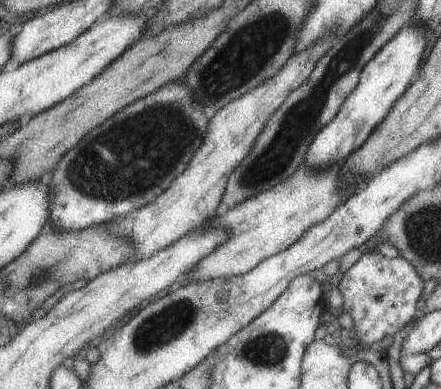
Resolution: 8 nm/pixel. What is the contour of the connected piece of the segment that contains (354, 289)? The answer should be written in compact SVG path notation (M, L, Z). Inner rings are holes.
M375 250L363 252L344 272L337 288L343 298L343 310L353 320L353 333L364 344L378 342L386 335L394 335L415 316L416 300L420 298L423 280L415 268L400 256L386 258Z

